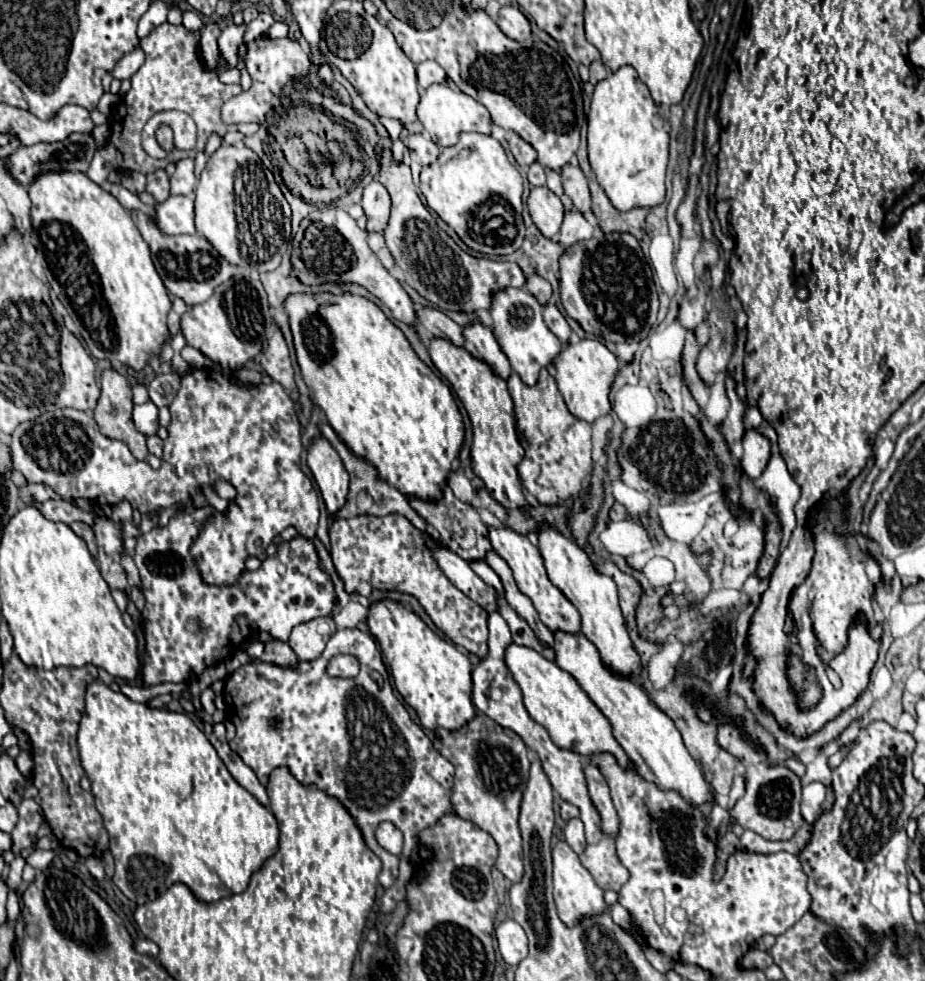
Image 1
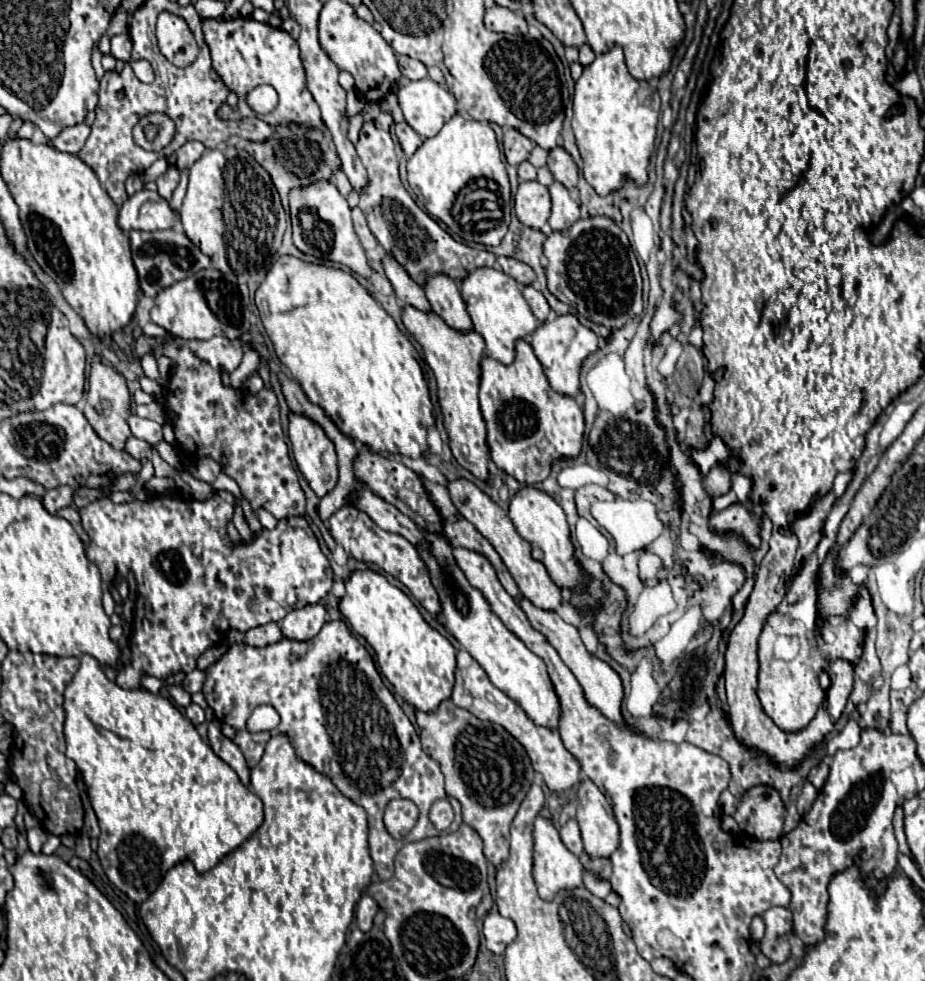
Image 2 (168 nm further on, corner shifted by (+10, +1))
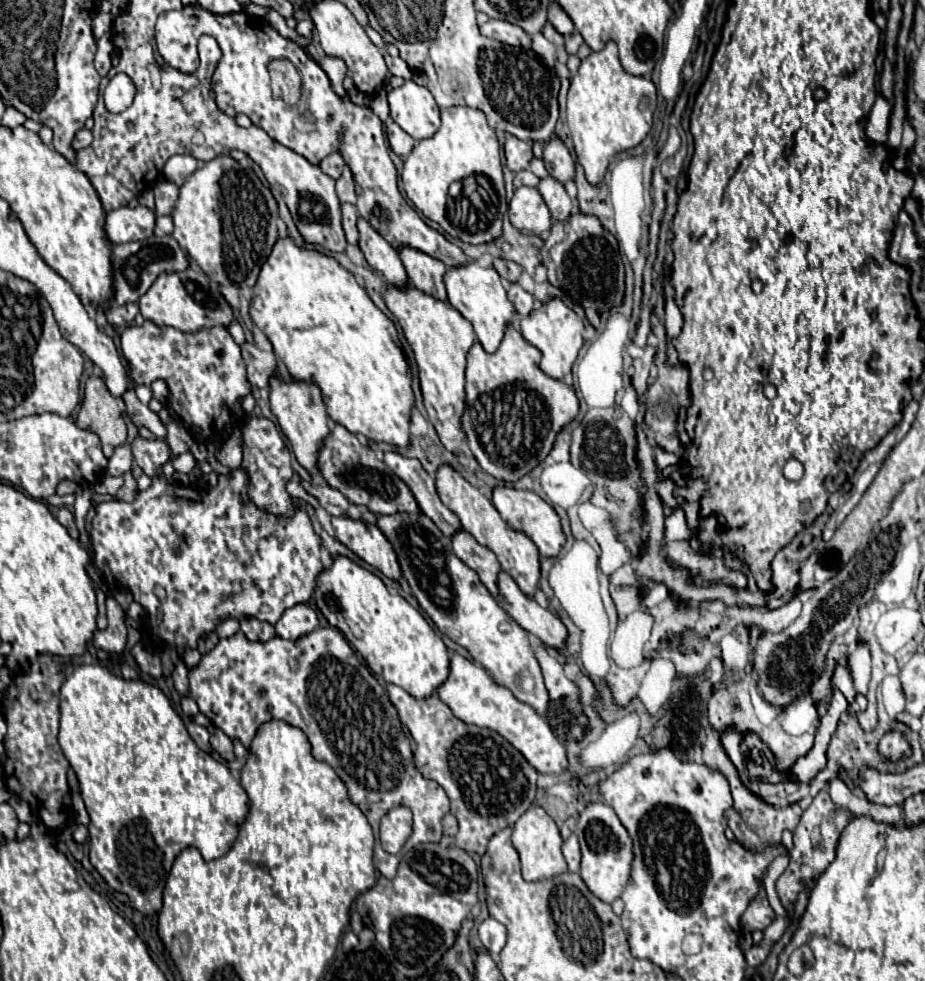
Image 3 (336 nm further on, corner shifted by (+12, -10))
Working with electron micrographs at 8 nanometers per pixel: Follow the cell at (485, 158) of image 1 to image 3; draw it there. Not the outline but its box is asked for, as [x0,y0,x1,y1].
[401,107,507,245]

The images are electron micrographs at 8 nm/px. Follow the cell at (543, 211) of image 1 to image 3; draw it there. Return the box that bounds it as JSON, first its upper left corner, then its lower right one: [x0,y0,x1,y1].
[509,187,551,235]

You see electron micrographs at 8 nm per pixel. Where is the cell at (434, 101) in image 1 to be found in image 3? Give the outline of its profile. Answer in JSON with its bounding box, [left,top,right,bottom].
[389,81,441,141]

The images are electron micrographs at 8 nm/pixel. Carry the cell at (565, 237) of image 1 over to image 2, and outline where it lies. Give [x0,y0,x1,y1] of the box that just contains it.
[549,182,579,230]

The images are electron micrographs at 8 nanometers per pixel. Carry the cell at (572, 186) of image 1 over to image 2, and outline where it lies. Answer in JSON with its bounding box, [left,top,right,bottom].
[547,146,577,190]

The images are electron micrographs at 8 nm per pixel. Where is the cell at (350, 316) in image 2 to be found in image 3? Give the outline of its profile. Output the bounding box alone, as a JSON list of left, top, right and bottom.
[251,237,415,447]

